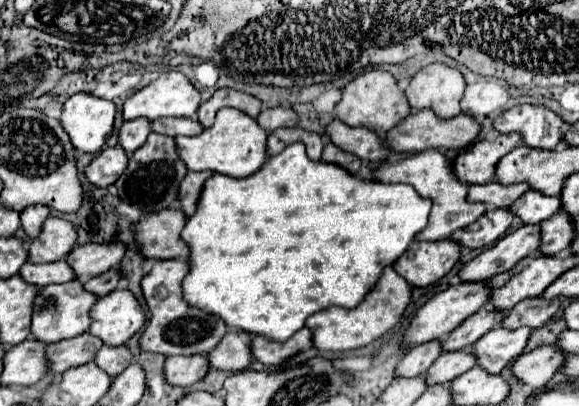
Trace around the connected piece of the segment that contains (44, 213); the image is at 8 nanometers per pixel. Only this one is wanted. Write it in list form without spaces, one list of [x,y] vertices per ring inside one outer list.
[[[29,206],[27,210],[21,210],[21,228],[25,230],[25,234],[29,238],[37,238],[39,232],[41,232],[41,224],[45,222],[45,218],[49,216],[49,208],[47,206]]]

